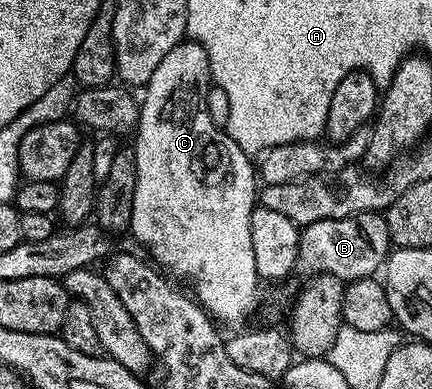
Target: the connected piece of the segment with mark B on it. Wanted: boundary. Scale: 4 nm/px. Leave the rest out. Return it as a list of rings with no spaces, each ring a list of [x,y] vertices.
[[[380,212],[318,220],[300,231],[299,265],[312,274],[338,276],[346,284],[373,277],[383,267],[389,253],[388,225]]]

